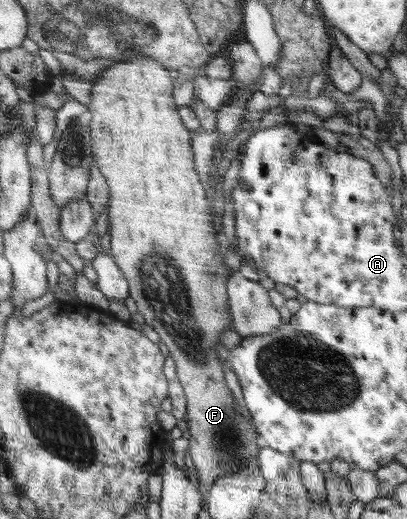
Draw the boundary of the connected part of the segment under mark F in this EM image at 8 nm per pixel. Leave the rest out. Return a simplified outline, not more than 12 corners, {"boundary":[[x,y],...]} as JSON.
{"boundary":[[170,70],[93,83],[111,251],[189,398],[200,482],[256,461]]}

